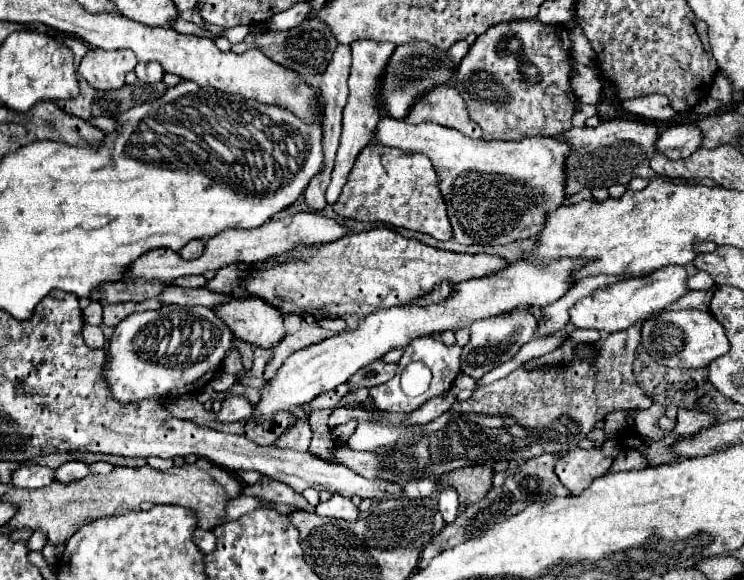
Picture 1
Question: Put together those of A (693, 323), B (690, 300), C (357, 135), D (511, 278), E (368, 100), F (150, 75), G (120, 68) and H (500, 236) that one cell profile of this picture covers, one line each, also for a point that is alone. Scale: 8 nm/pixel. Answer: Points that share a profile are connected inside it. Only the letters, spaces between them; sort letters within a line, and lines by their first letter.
A
B
C E
D
F
G
H

